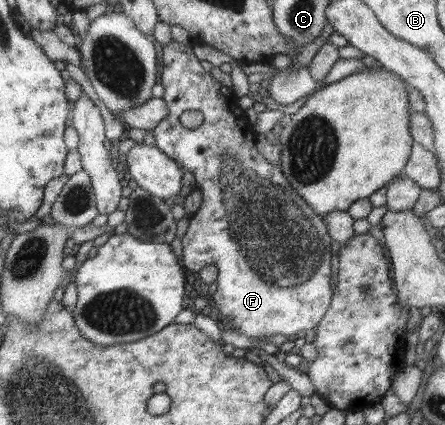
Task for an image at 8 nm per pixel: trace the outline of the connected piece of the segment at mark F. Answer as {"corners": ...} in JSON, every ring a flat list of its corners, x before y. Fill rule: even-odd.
{"corners":[[172,40,168,45,163,47,160,64,162,67,161,85,164,87,162,99,166,102,168,113,152,130,156,140,156,148,160,149,164,154,169,155,183,170,192,173,195,179,194,187,202,193,201,204,197,212,191,215,189,228,181,240,183,247,182,261,187,271,200,272,201,269,204,269,208,265,214,265,217,268,216,281,218,286,216,292,210,297,210,301,216,312,215,315,217,317,224,317,225,321,230,320,233,325,232,329,236,329,248,337,262,339,274,334,294,335,294,333,298,333,302,329,308,330,316,327,316,325,321,323,321,319,325,316,325,313,329,311,328,307,330,307,330,299,332,299,332,285,330,285,330,271,332,271,332,267,330,267,330,259,332,259,330,243,332,243,332,239,330,239,331,234,329,233,328,225,325,224,324,218,318,212,314,215,313,206,293,188,293,185,290,185,288,179,284,179,284,175,282,175,283,171,280,171,274,165,268,165,268,161,258,153,258,149,256,149,256,137,254,137,254,131,248,129,246,115,236,115,236,113,240,113,238,111,239,97,236,97,229,88,218,85,212,79,212,75,202,69,202,65,200,65,197,55,194,55,192,47,186,47,186,45,176,43,176,41],[190,109,200,111,204,117,203,124,196,129,188,129,182,126,180,122,180,115,184,111,190,111]]}

